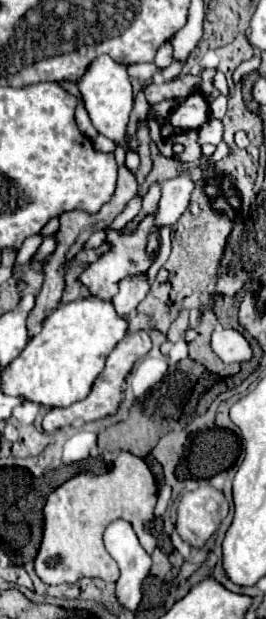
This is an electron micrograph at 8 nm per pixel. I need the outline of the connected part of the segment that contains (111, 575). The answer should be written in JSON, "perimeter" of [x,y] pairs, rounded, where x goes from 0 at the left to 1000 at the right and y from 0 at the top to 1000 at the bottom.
{"perimeter":[[[451,730],[451,737],[429,746],[429,756],[398,766],[301,763],[293,769],[226,782],[180,801],[173,817],[165,817],[165,834],[173,834],[165,869],[158,869],[158,885],[143,889],[143,898],[128,905],[128,921],[135,921],[143,934],[180,947],[278,943],[301,934],[376,934],[398,940],[436,940],[444,937],[444,911],[429,911],[429,905],[414,905],[414,895],[398,892],[398,885],[383,879],[383,863],[421,840],[459,837],[496,847],[496,853],[511,856],[511,866],[534,869],[534,879],[564,879],[564,869],[579,869],[579,866],[541,853],[541,843],[579,840],[586,808],[594,808],[594,785],[579,779],[564,756],[549,753],[549,746],[534,740],[519,740],[489,730]]]}

